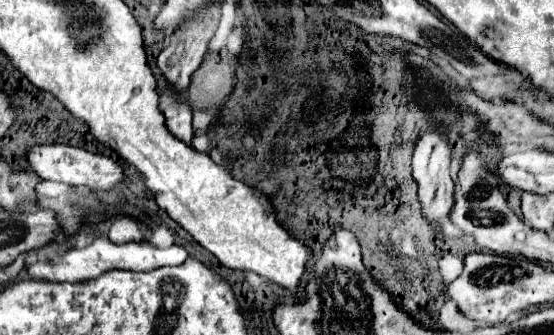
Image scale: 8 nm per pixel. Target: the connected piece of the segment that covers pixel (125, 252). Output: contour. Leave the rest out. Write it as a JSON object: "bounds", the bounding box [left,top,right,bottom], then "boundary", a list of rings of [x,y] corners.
{"bounds":[27,236,187,282],"boundary":[[[97,236],[89,246],[75,248],[65,252],[57,258],[57,262],[49,260],[37,260],[27,264],[27,272],[33,278],[45,278],[47,282],[87,282],[89,278],[97,278],[109,270],[121,268],[121,270],[139,270],[149,272],[161,266],[177,266],[185,262],[187,252],[183,246],[169,246],[169,248],[153,248],[149,242],[127,242],[127,244],[113,244],[105,236]]]}

